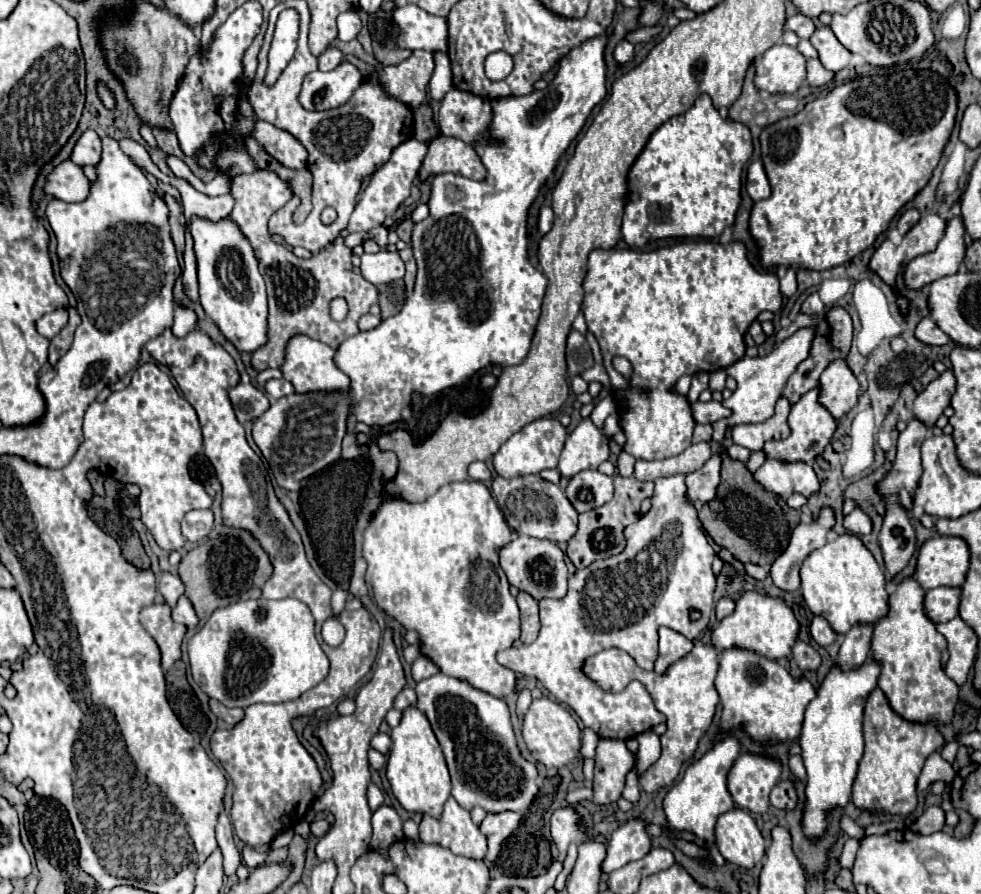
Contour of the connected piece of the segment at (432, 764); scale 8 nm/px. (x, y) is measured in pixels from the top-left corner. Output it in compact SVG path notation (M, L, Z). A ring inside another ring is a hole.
M408 706L402 712L400 724L392 730L390 736L392 736L392 752L388 756L386 776L390 780L394 796L408 812L422 812L438 818L444 802L450 796L450 776L442 748L432 732L428 718L416 706Z

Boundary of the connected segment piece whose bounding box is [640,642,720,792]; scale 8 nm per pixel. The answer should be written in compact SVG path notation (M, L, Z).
M696 644L694 650L672 664L664 676L658 676L656 672L646 672L642 674L642 684L648 688L648 692L654 698L656 708L668 718L668 732L660 736L662 740L662 756L656 764L648 768L648 772L640 778L640 788L646 792L658 792L664 786L670 786L678 774L684 762L688 762L696 748L700 738L706 734L710 728L716 706L720 704L718 692L714 688L714 678L718 672L718 652L714 646L706 644Z

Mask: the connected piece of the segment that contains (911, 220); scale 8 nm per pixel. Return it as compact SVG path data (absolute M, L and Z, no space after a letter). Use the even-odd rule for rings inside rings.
M910 208L910 210L906 210L906 212L900 216L896 228L898 228L902 234L906 234L918 220L920 220L920 212L918 212L916 208Z

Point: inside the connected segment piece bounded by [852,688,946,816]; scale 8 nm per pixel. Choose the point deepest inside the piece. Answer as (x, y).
(896, 749)

